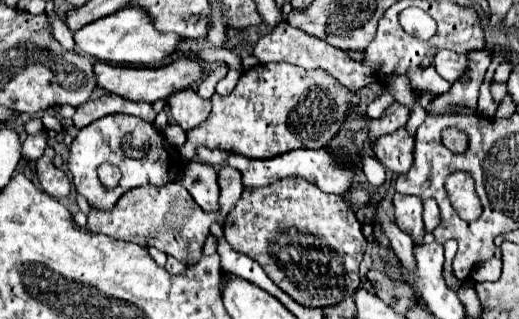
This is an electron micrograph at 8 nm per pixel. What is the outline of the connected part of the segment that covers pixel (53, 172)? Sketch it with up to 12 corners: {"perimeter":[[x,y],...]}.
{"perimeter":[[46,146],[36,160],[42,190],[60,200],[70,194],[72,182],[54,166],[56,150]]}

